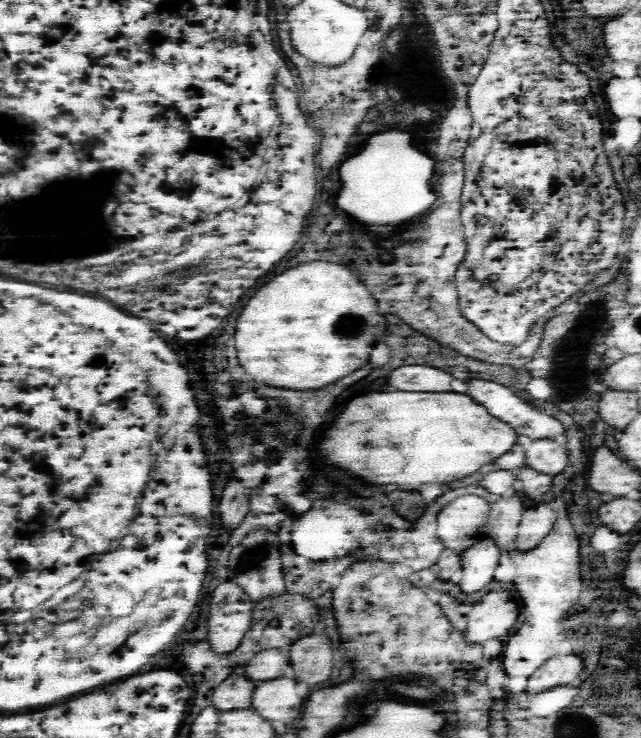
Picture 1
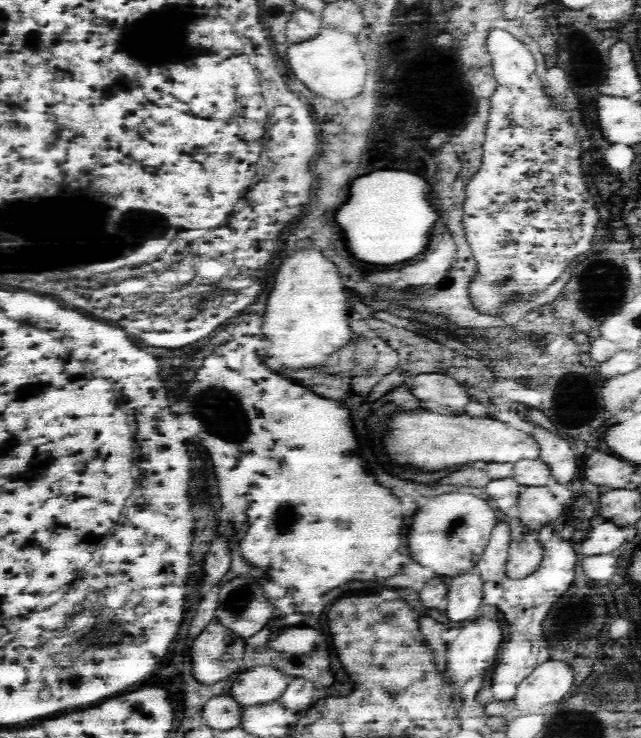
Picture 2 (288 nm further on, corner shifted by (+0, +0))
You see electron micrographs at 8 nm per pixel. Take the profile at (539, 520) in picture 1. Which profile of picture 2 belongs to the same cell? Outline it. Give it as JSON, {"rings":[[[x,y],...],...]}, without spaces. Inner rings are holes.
{"rings":[[[536,532],[522,534],[520,540],[514,540],[510,544],[510,556],[506,574],[510,578],[526,578],[534,568],[540,566],[542,560],[542,546]]]}

